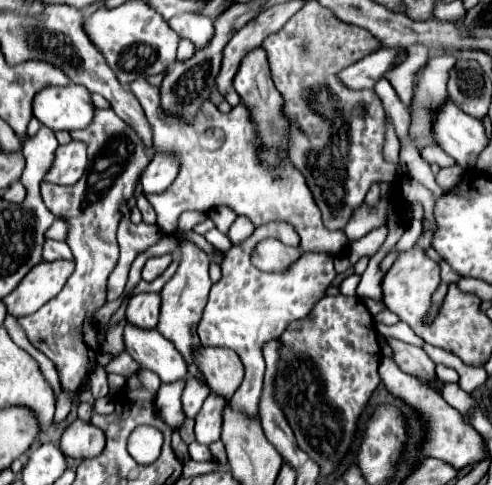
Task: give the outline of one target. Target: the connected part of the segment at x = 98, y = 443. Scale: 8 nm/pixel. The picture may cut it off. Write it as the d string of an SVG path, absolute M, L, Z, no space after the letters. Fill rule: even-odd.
M80 419L68 425L60 439L60 449L74 459L98 457L104 451L104 445L106 445L104 431Z

